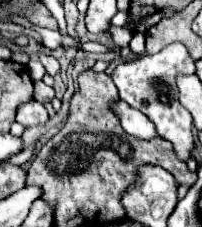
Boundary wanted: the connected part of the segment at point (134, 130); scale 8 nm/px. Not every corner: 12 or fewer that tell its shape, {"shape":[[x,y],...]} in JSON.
{"shape":[[122,99],[110,111],[122,129],[138,139],[154,139],[154,125],[146,115]]}

